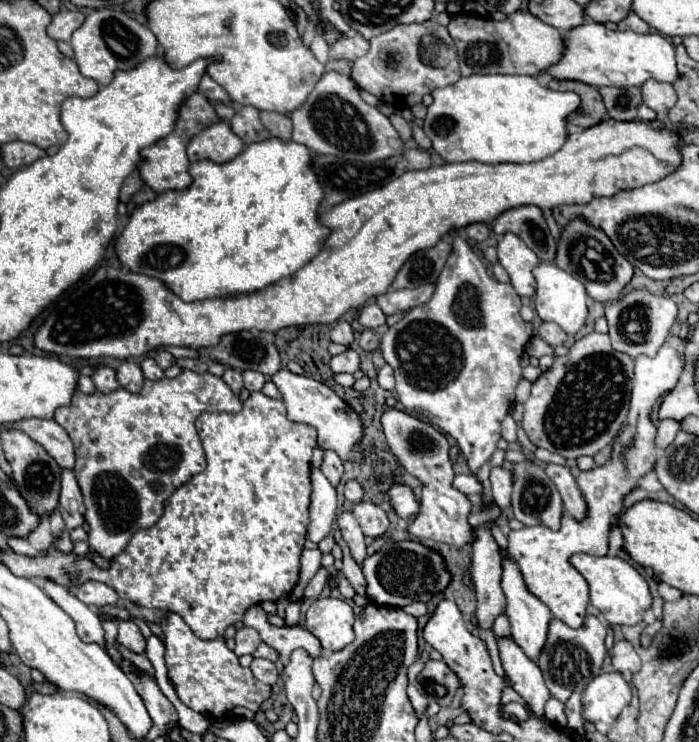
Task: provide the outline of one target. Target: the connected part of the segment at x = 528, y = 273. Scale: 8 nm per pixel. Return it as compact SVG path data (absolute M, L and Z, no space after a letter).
M506 233L498 243L498 261L510 275L510 283L520 297L532 297L536 293L536 281L532 269L540 263L534 251L514 233Z

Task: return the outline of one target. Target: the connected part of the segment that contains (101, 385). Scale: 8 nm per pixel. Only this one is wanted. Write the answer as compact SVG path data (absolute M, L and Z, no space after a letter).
M98 367L94 373L92 373L92 381L96 385L98 391L102 393L110 393L110 391L116 391L120 385L116 381L116 371L112 367Z

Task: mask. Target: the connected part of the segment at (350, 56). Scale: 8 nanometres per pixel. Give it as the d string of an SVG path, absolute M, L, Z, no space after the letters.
M358 33L352 37L340 37L330 45L328 53L330 53L332 61L340 61L340 59L356 61L358 57L368 53L368 41Z

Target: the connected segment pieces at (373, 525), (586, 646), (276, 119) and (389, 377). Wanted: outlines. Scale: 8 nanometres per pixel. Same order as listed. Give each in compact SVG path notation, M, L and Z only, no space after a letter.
M356 503L352 509L356 521L360 523L364 535L368 537L380 537L386 533L388 529L388 517L384 513L382 507L378 507L376 503Z
M588 615L580 629L572 629L566 623L562 623L560 619L550 621L548 641L546 641L542 655L538 659L538 667L542 669L546 687L552 697L566 703L572 691L582 693L586 689L586 685L594 677L600 675L600 669L602 669L602 663L606 657L604 637L606 637L606 625L594 615Z
M262 111L262 113L260 113L260 119L262 119L262 123L266 125L266 129L268 129L274 137L278 137L278 139L282 139L282 141L290 141L292 121L290 121L288 115L266 113L266 111Z
M384 365L380 371L378 371L378 385L386 391L394 391L394 373L392 373L392 367L390 365Z

